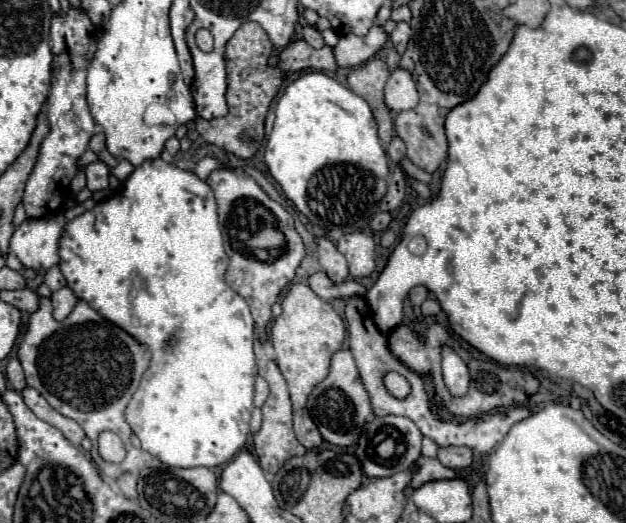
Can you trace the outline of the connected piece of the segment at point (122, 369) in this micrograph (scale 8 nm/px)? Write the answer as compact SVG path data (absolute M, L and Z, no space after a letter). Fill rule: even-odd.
M41 297L39 309L29 315L27 331L21 339L17 353L25 371L27 387L37 389L47 399L47 403L63 417L77 421L93 443L93 461L99 467L99 471L105 477L111 477L115 483L121 483L121 493L125 497L137 497L135 485L139 471L145 467L161 465L151 453L131 445L129 441L131 427L125 423L123 417L123 409L129 403L131 395L135 393L139 379L149 365L151 359L149 349L137 343L129 333L125 333L105 317L101 331L101 315L95 309L91 309L85 301L79 301L71 311L71 315L59 323L51 315L51 301L47 297ZM63 335L65 335L65 351L63 351ZM101 431L115 431L121 437L127 449L127 457L123 459L123 463L107 463L99 457L97 437Z

